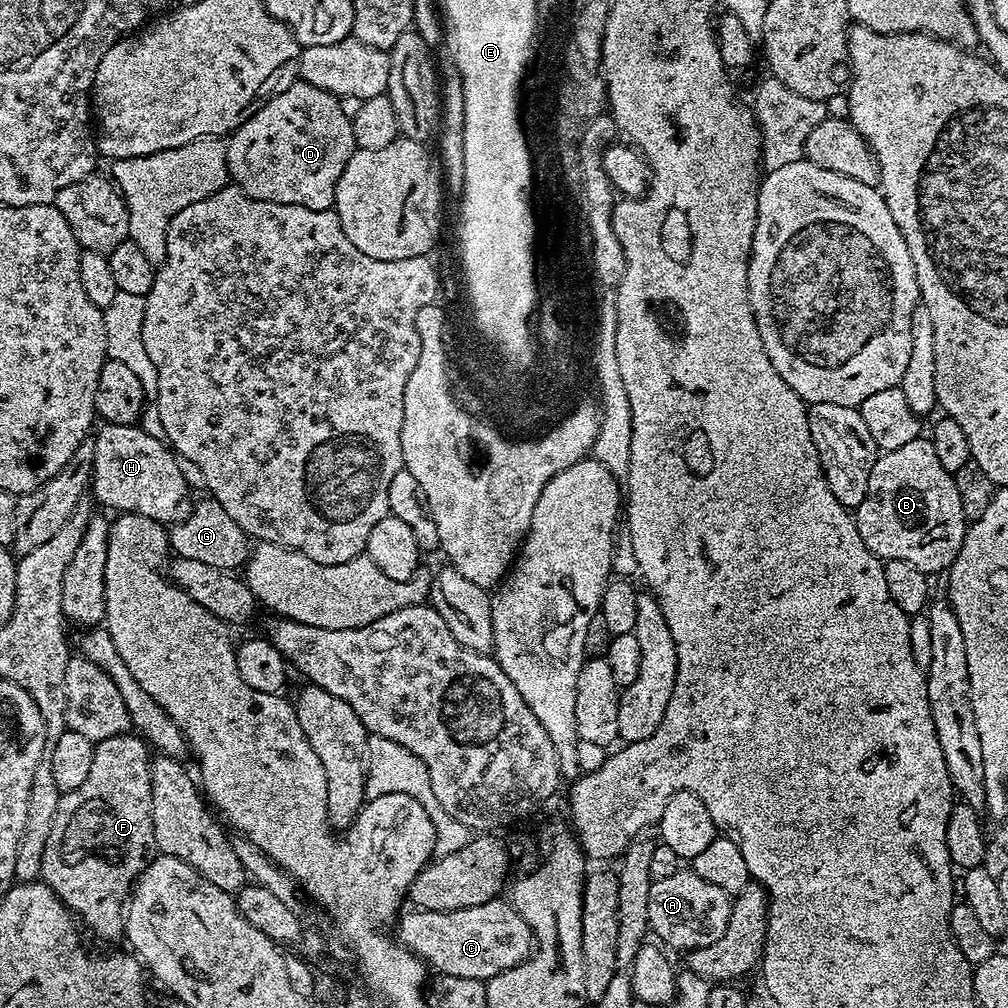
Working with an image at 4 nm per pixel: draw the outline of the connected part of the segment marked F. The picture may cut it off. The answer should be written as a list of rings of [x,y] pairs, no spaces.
[[[136,734],[95,741],[90,774],[86,774],[78,790],[63,793],[58,802],[50,838],[46,838],[46,850],[42,850],[40,880],[85,929],[93,928],[106,939],[119,941],[124,935],[126,901],[155,848],[149,745]]]

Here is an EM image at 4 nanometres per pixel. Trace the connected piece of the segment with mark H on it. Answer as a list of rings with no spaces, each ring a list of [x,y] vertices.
[[[104,422],[95,429],[90,496],[99,507],[101,504],[113,508],[116,514],[129,512],[145,516],[165,526],[181,515],[180,503],[187,498],[190,486],[182,478],[182,470],[178,470],[176,453],[156,436],[143,432],[136,424]]]

